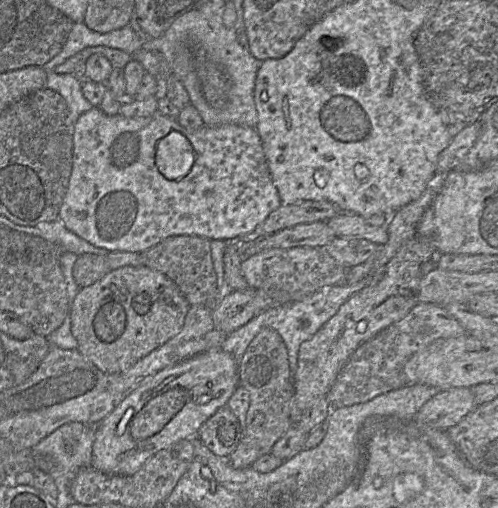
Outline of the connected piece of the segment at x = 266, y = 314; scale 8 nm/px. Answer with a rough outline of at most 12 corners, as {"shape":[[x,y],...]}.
{"shape":[[372,282],[326,286],[266,309],[228,334],[222,349],[239,362],[265,327],[282,337],[294,374],[300,345]]}

